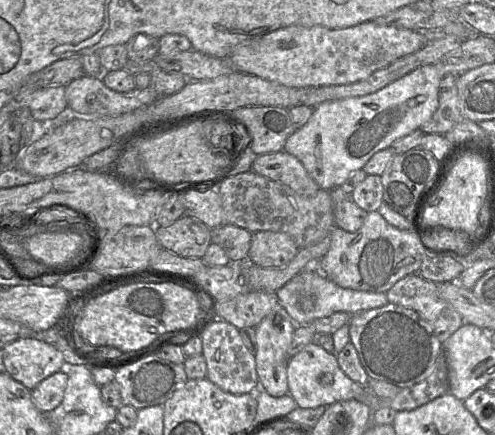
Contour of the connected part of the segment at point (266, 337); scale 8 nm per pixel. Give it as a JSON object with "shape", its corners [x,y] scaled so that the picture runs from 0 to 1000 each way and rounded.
{"shape":[[[562,699],[562,703],[515,752],[519,802],[513,816],[521,874],[525,887],[552,913],[568,913],[582,906],[580,832],[586,825],[582,823],[582,802],[598,749],[580,715]]]}

